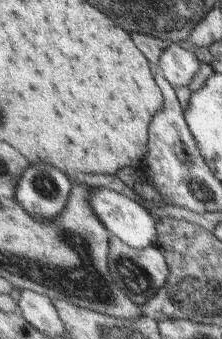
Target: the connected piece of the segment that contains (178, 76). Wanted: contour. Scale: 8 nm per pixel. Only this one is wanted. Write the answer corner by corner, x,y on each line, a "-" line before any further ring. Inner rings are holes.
172,43
160,53
156,64
162,76
176,88
188,85
198,70
198,62
192,52

